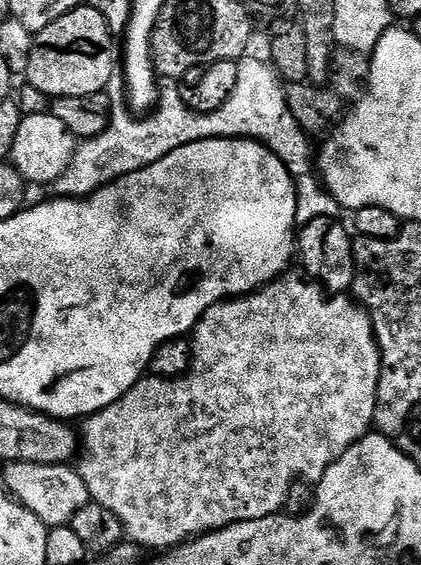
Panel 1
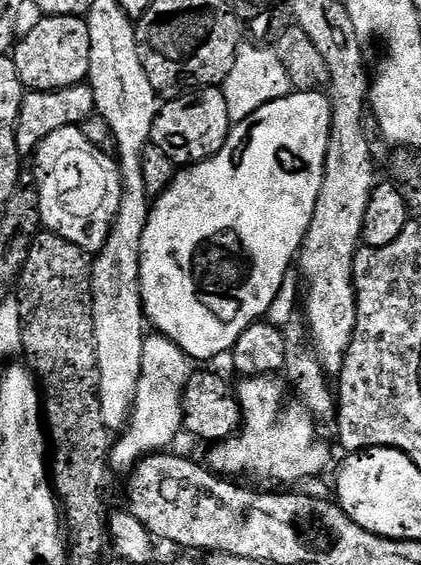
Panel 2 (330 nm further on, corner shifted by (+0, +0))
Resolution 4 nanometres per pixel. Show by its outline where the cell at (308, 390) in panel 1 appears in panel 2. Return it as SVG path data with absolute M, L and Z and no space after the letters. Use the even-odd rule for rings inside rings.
M275 375L249 376L241 379L238 384L240 409L242 410L242 423L239 433L228 440L219 441L216 448L206 459L207 467L224 478L244 478L240 476L257 476L260 480L273 480L276 486L296 486L299 480L308 480L311 476L320 476L328 468L332 460L332 452L328 444L320 440L316 433L317 417L305 404L293 402L284 408L284 388L279 384Z

